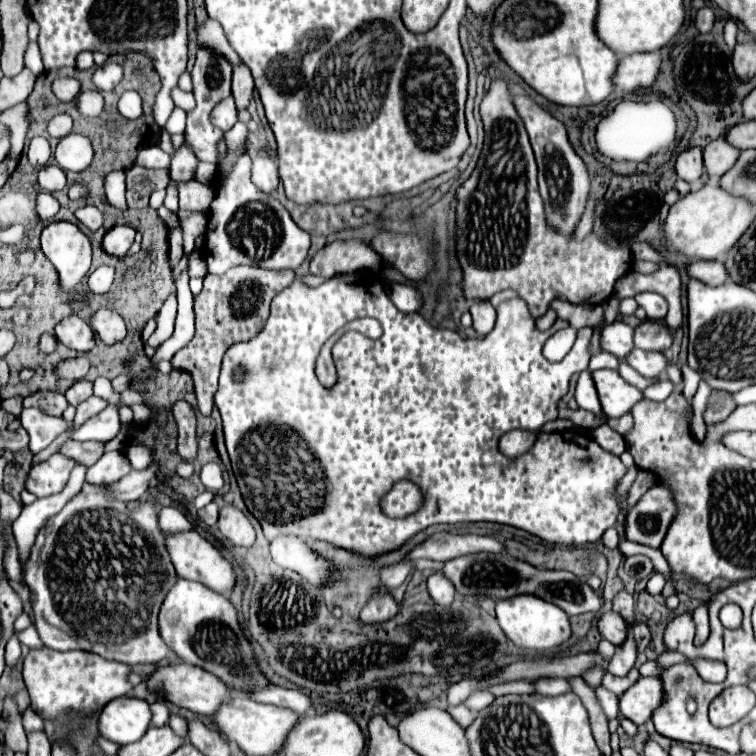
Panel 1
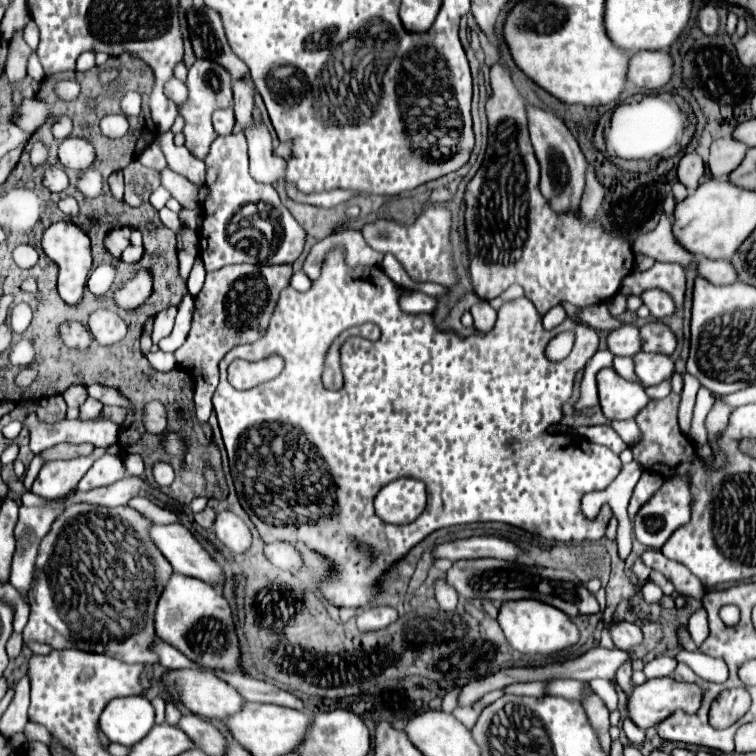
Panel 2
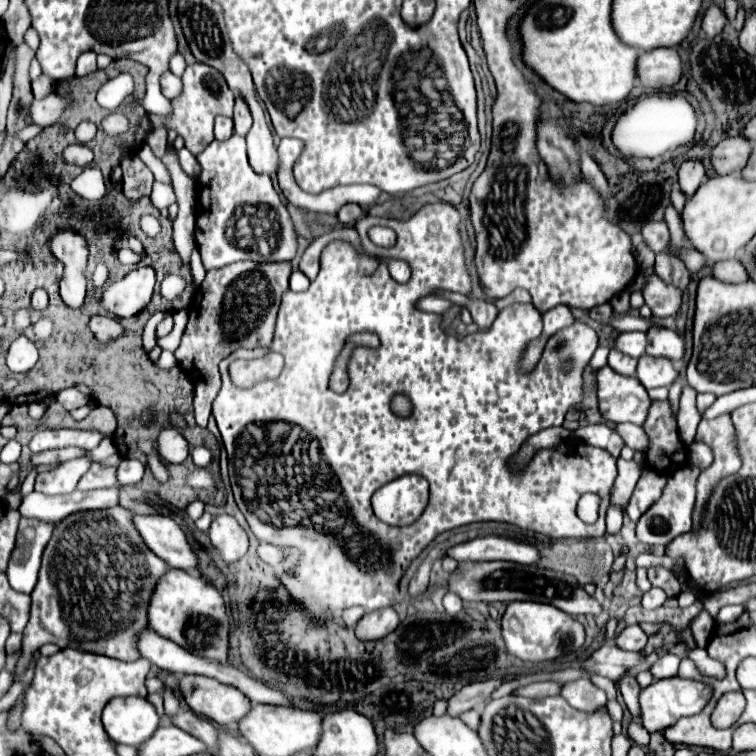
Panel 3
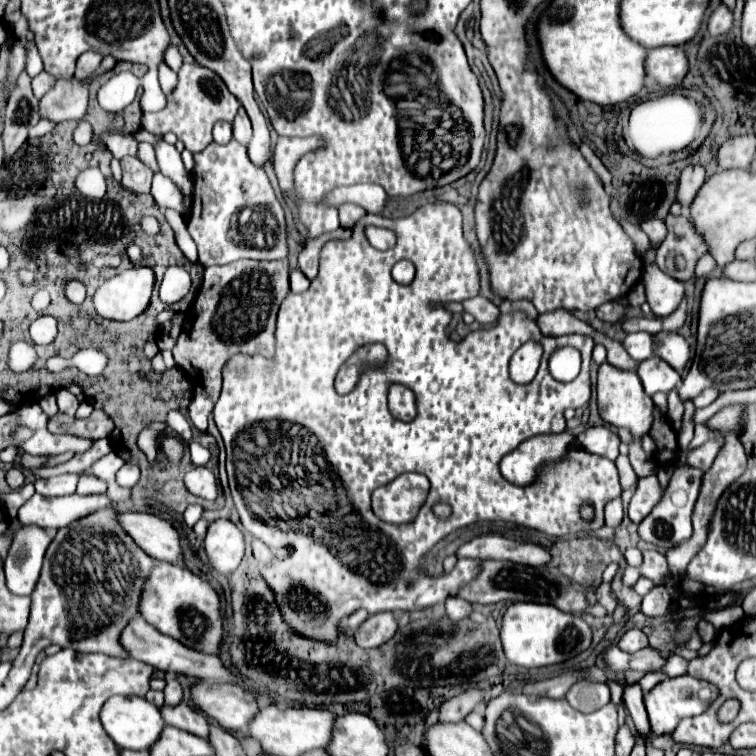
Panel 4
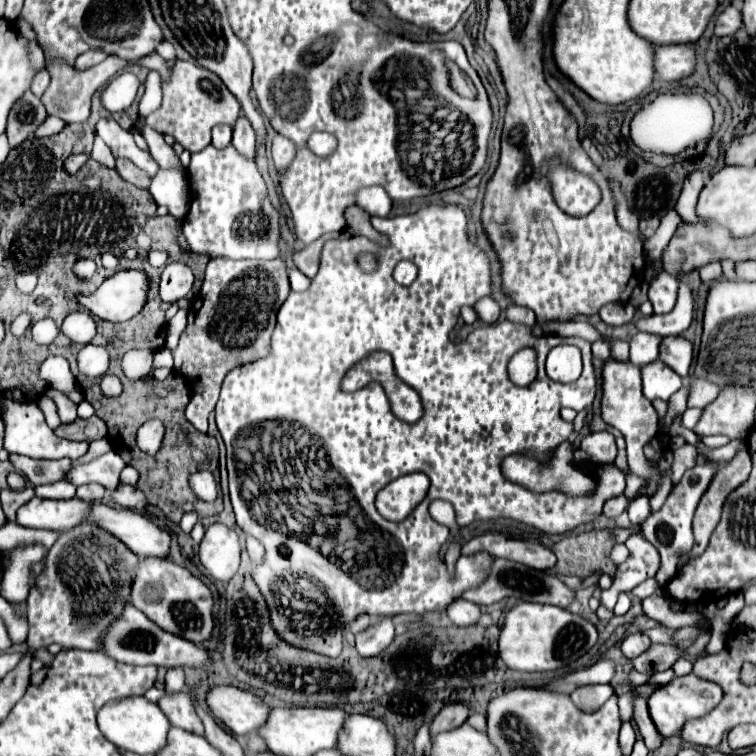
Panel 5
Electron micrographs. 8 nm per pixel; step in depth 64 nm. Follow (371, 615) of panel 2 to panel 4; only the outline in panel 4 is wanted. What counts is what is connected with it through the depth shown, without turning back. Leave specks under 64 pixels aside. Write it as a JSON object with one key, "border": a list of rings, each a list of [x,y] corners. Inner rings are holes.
{"border":[[[378,612],[358,626],[354,638],[362,648],[376,648],[384,644],[384,640],[390,640],[396,628],[398,624],[392,612]]]}

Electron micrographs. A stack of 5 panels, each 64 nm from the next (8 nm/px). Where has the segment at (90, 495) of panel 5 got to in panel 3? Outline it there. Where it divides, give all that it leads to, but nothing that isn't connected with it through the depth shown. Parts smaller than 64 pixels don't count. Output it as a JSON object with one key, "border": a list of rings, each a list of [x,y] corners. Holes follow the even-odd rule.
{"border":[[[94,462],[92,468],[82,476],[78,482],[78,490],[96,490],[96,488],[112,488],[118,484],[116,468],[114,466],[102,466],[102,462]]]}

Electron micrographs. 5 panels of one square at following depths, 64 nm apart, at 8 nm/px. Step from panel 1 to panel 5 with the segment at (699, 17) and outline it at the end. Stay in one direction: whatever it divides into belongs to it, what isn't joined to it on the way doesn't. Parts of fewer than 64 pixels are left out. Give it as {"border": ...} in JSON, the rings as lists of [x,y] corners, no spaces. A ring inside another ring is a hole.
{"border":[[[726,6],[722,8],[722,12],[716,16],[716,24],[714,24],[714,34],[716,36],[728,36],[736,30],[742,28],[742,16],[734,6]]]}

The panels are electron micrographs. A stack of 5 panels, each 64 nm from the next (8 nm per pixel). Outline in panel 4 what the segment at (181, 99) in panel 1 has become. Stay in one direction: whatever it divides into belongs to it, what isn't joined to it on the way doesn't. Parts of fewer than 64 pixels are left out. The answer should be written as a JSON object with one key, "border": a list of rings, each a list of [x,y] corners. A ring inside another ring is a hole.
{"border":[[[166,64],[160,66],[160,85],[165,95],[171,93],[176,88],[176,72],[172,72]]]}

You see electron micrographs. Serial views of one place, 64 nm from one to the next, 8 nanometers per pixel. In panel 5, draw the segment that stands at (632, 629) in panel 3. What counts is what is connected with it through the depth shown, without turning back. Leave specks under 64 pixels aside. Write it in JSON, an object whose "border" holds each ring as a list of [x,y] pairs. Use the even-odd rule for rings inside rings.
{"border":[[[632,632],[632,634],[628,634],[628,636],[622,640],[620,650],[622,650],[622,654],[624,654],[626,658],[632,658],[632,656],[638,656],[640,652],[644,652],[648,646],[650,646],[650,638],[648,638],[646,634],[642,634],[642,632]]]}

